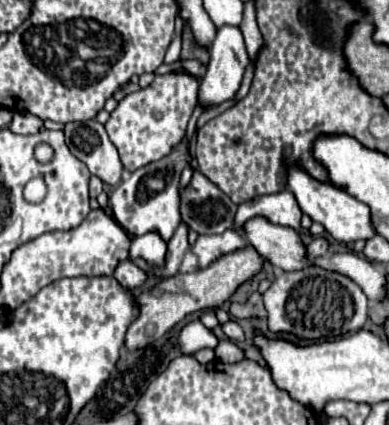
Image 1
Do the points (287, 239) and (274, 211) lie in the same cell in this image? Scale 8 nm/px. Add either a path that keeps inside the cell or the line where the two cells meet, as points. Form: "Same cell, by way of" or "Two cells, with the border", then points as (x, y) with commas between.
Two cells, with the border (243, 233), (242, 226), (250, 218), (254, 218), (254, 216), (263, 216), (270, 220), (271, 223), (289, 226), (295, 231), (300, 232)

